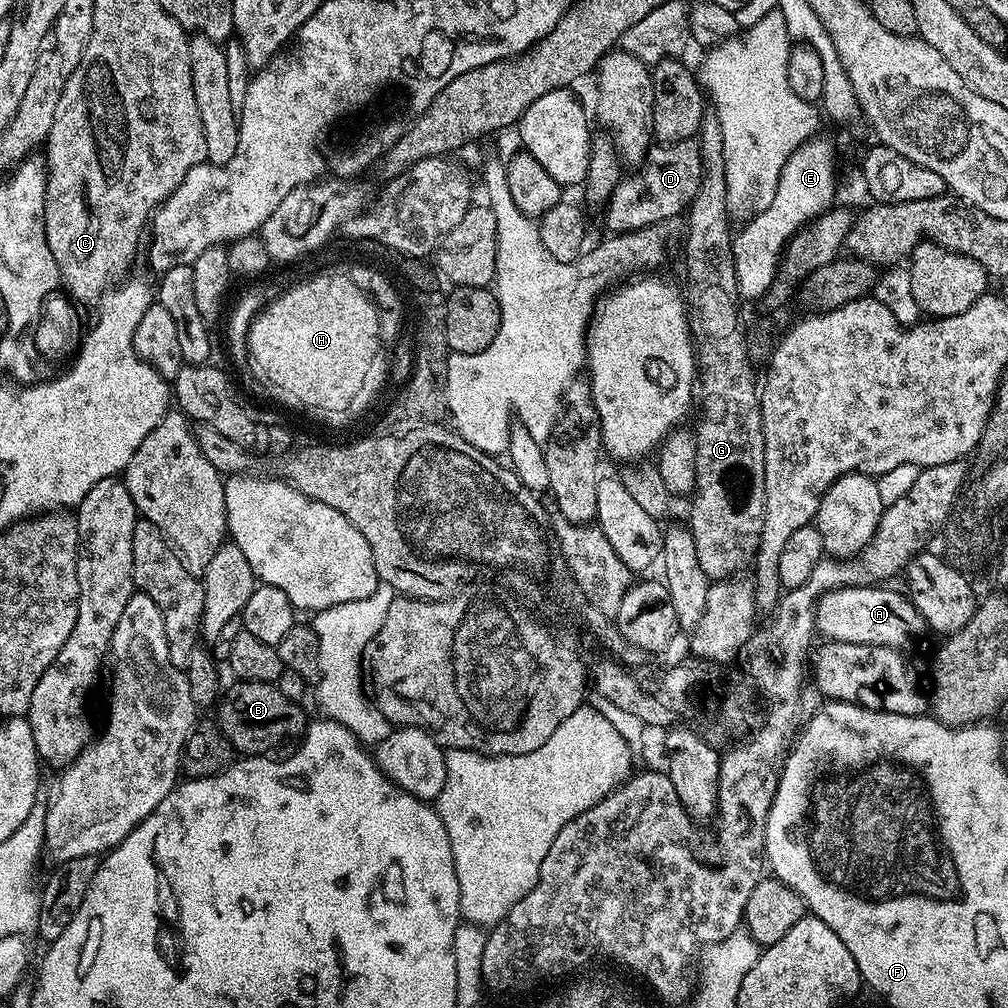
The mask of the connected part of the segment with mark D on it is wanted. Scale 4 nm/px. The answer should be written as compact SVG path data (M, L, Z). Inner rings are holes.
M695 139L683 140L677 144L657 143L649 147L642 167L633 172L636 172L633 176L625 175L617 182L614 194L606 205L608 213L605 214L604 220L608 223L609 233L633 232L651 224L663 224L665 220L676 220L679 212L681 215L698 194L704 177L704 159L700 157L700 145Z

